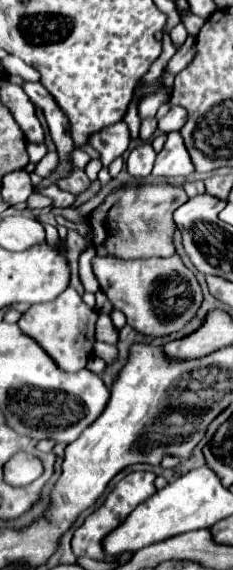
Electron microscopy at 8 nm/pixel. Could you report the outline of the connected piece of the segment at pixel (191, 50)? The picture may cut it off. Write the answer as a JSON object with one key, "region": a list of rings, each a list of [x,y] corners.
{"region":[[[189,35],[187,37],[187,41],[183,43],[183,47],[169,59],[169,63],[167,63],[167,71],[171,71],[171,73],[179,73],[179,71],[183,71],[191,61],[193,61],[193,55],[197,53],[197,47],[195,47],[195,37],[193,35]]]}

